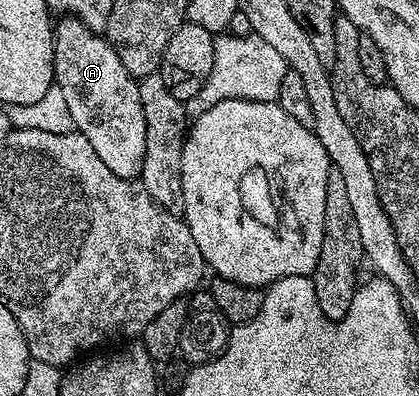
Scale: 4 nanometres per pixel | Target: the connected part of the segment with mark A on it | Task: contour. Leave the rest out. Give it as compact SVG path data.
M73 16L60 17L54 25L54 83L63 92L74 129L94 147L95 154L119 177L134 179L146 154L146 123L138 81L130 75L112 44Z

